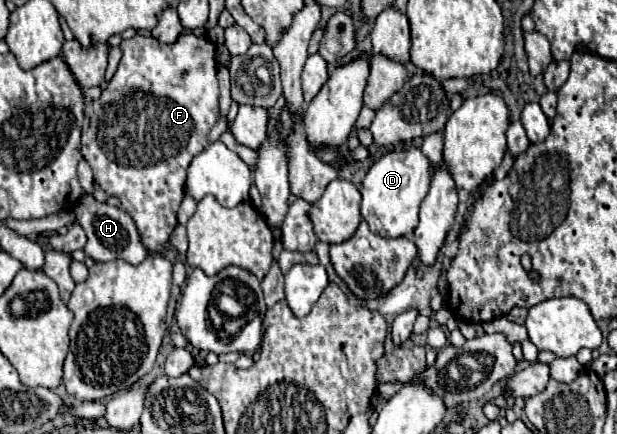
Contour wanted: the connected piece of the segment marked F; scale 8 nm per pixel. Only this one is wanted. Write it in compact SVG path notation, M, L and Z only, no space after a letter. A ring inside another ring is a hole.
M186 32L172 44L160 44L152 36L136 34L130 40L122 40L120 50L122 58L108 88L84 110L82 156L92 166L94 180L102 190L116 196L120 200L120 210L130 214L148 252L166 252L164 244L170 242L172 232L178 226L176 212L184 198L186 168L192 158L210 144L208 132L220 118L216 48L208 38Z

